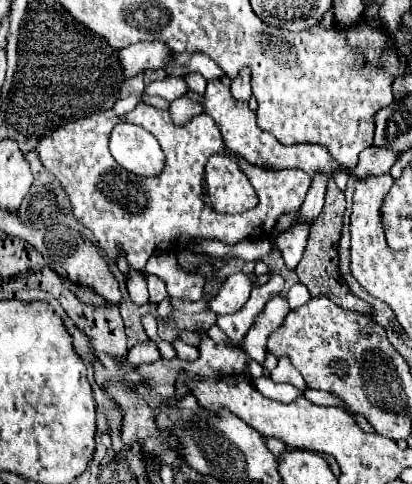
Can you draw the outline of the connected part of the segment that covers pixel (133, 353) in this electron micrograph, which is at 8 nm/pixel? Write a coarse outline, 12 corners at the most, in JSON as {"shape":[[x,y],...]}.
{"shape":[[156,341],[136,343],[128,351],[132,365],[160,359]]}

